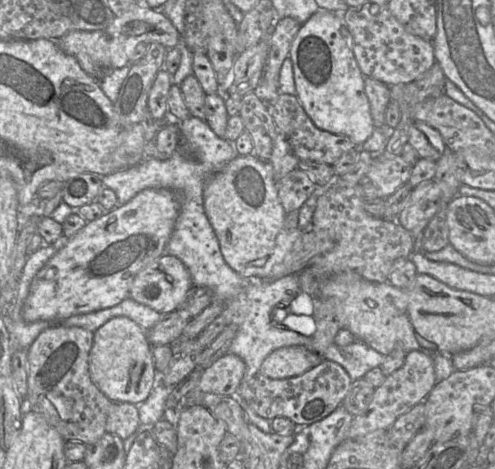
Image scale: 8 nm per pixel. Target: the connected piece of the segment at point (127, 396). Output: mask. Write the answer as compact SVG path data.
M125 316L111 318L94 332L88 364L91 381L112 402L141 404L159 376L145 330Z

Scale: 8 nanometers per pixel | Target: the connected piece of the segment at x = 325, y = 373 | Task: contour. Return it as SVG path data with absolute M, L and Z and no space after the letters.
M324 359L303 374L285 379L271 379L258 372L239 386L235 396L237 395L242 403L246 403L260 417L270 421L275 417L286 417L299 429L332 413L342 404L351 383L352 379L341 365Z

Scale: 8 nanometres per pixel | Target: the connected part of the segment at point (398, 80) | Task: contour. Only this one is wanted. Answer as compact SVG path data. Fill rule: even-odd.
M366 2L348 6L342 18L355 59L365 77L379 80L388 86L405 85L417 79L436 62L432 42L406 31L387 5Z

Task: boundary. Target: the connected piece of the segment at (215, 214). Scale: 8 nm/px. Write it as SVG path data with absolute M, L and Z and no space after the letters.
M253 153L237 155L219 172L209 178L204 192L205 213L217 236L220 251L225 262L242 277L268 277L274 266L281 264L301 237L302 230L289 230L285 226L286 212L279 197L272 165L268 160L261 160Z

